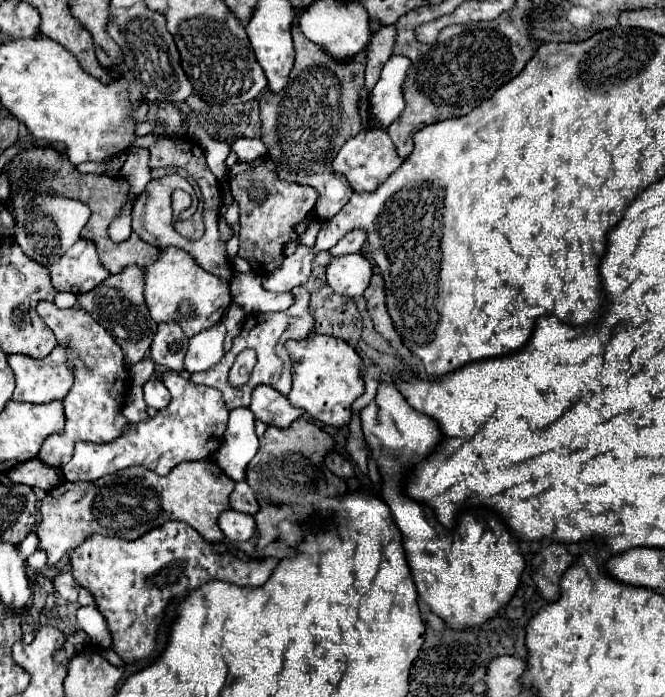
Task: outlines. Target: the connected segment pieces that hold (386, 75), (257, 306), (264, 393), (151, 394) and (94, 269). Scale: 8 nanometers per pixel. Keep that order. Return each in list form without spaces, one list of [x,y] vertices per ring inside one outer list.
[[[392,55],[382,69],[382,77],[370,93],[370,111],[374,123],[386,129],[406,107],[404,83],[410,71],[410,59]]]
[[[234,273],[230,279],[232,301],[238,303],[246,313],[284,311],[292,305],[292,293],[270,293],[260,285],[256,273]]]
[[[258,385],[254,389],[250,411],[256,415],[256,419],[274,427],[290,427],[292,421],[304,415],[304,411],[292,407],[282,393],[266,385]]]
[[[158,379],[154,381],[148,381],[144,385],[144,401],[148,407],[154,407],[154,409],[164,409],[168,403],[170,403],[170,391],[166,389],[166,385]]]
[[[80,239],[58,263],[50,267],[52,285],[56,291],[68,291],[74,295],[86,293],[100,285],[110,271],[100,263],[94,241]]]

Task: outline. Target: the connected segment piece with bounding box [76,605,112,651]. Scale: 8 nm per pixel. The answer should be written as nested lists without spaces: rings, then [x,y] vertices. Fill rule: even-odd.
[[[88,605],[88,607],[80,607],[76,611],[76,619],[78,619],[78,625],[88,633],[88,637],[92,639],[92,643],[106,651],[112,647],[112,635],[108,631],[108,625],[106,625],[106,619],[102,617],[102,613],[94,607],[94,605]]]

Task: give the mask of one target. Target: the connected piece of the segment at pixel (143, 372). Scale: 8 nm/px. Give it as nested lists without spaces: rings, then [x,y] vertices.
[[[144,359],[142,363],[136,363],[136,365],[132,365],[130,367],[130,379],[132,379],[132,385],[142,385],[142,383],[146,383],[148,379],[150,379],[150,375],[152,375],[152,361],[148,361],[148,359]]]

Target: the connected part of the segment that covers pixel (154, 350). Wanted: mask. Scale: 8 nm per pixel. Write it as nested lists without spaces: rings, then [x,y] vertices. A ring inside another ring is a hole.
[[[160,323],[152,339],[150,355],[152,361],[174,373],[184,371],[184,355],[188,349],[188,337],[182,333],[182,327],[174,323]]]

